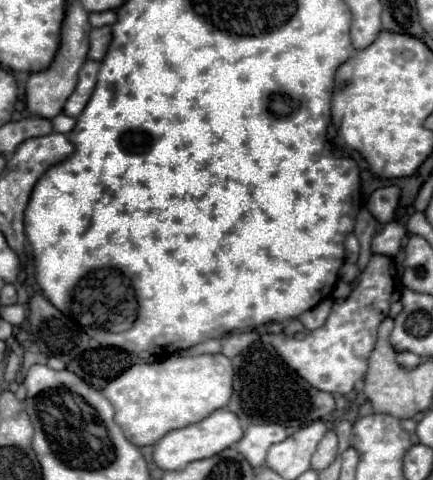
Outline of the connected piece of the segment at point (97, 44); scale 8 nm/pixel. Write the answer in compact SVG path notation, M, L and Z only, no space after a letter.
M100 27L100 29L92 29L90 31L90 51L88 51L88 59L90 61L102 61L108 45L112 39L112 31L110 27Z

